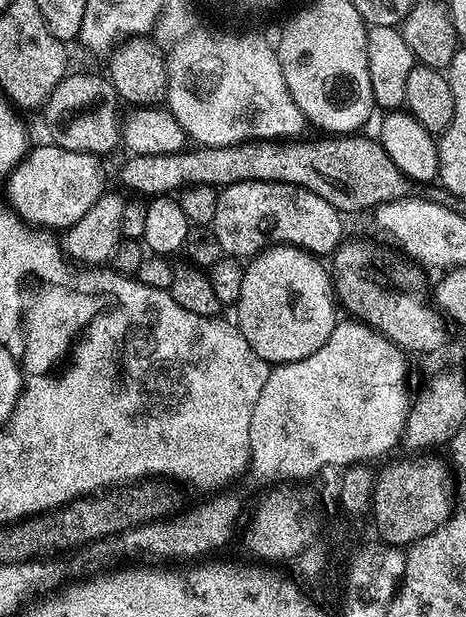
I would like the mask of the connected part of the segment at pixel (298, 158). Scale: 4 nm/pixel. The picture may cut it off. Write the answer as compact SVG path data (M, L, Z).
M352 133L350 135L336 135L334 137L319 137L323 139L307 139L308 137L299 137L294 141L280 141L277 139L252 139L249 143L237 143L235 145L225 145L224 147L200 147L196 146L195 151L184 149L173 153L172 155L131 155L128 158L128 163L123 167L123 183L131 191L139 197L154 197L156 195L165 195L168 193L175 193L180 190L184 185L192 183L204 183L216 189L222 189L240 183L241 181L273 181L274 183L292 183L298 187L308 187L313 193L317 193L317 197L325 197L325 201L329 201L329 205L333 205L341 213L348 213L347 211L367 211L381 206L383 203L392 203L398 199L408 198L409 180L405 173L401 173L401 169L397 169L397 165L393 165L393 161L389 161L389 153L385 153L385 149L379 144L378 138L371 137L366 139L366 134Z

